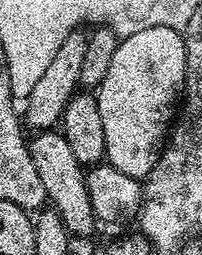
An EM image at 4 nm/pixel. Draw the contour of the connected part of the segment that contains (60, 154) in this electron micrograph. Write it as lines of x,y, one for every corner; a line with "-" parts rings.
52,129
32,134
29,139
31,156
37,165
37,177
41,177
41,185
45,185
50,206
63,219
64,225
72,236
91,235
97,228
97,220
93,205
89,201
87,176
82,163
73,157
73,149
62,130

